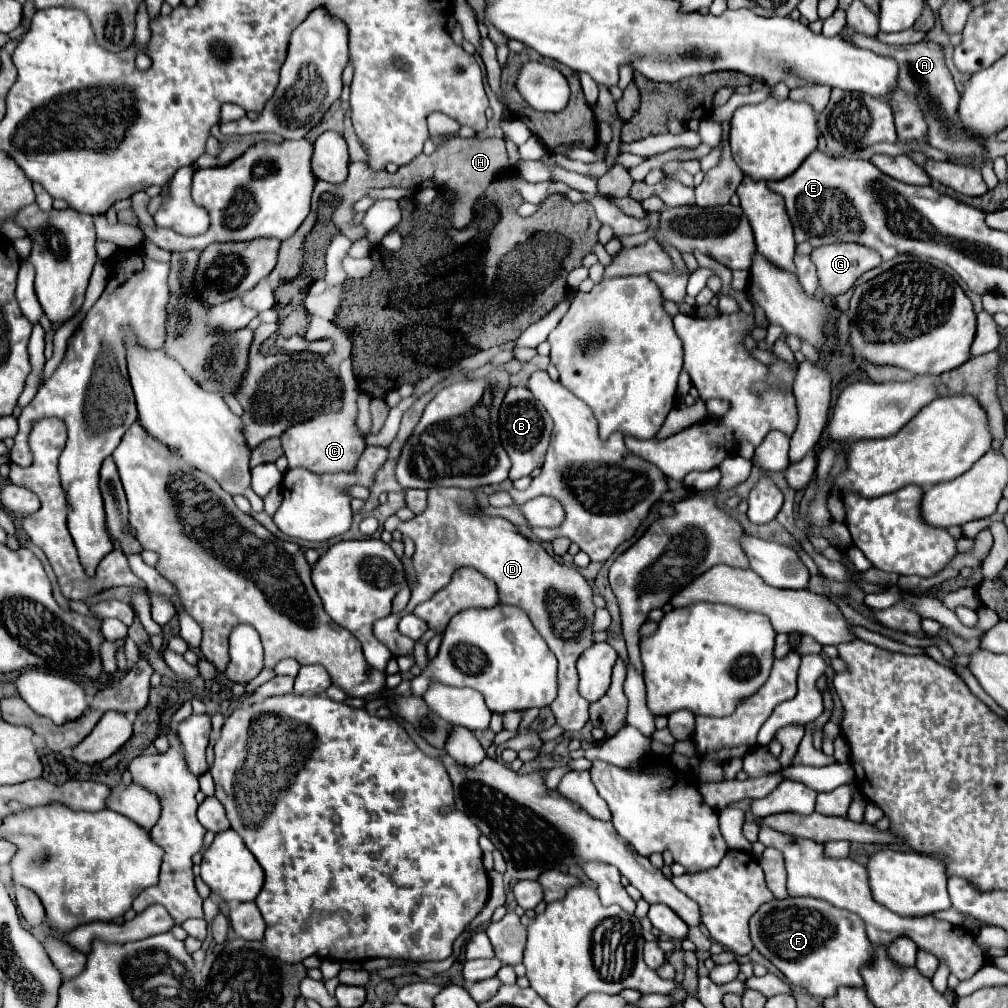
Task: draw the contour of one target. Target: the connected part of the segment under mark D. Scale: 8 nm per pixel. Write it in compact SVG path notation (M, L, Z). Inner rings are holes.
M433 488L429 490L423 514L411 520L399 520L393 515L384 523L384 530L399 530L415 542L413 562L419 586L411 588L411 600L405 612L413 612L417 604L429 600L435 592L447 586L455 568L473 566L483 572L497 584L501 604L523 608L535 630L557 656L559 696L551 704L551 710L565 733L577 732L589 720L589 702L577 692L579 678L575 664L581 652L593 646L593 618L597 610L593 604L593 590L577 568L559 564L539 542L525 538L515 524L505 518L477 518L471 514L473 508L477 508L477 502L471 490Z

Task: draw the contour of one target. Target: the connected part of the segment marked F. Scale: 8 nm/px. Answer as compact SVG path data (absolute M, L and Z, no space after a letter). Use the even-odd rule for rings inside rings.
M775 898L753 914L749 928L753 946L775 964L793 986L801 986L819 998L835 996L839 986L863 986L859 968L871 960L873 946L857 914L833 908L829 902L815 898Z

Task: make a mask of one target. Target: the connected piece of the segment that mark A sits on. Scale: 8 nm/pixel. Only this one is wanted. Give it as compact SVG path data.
M849 28L843 30L843 36L853 40L853 44L859 48L867 48L867 50L877 52L881 56L893 56L897 60L897 64L901 68L901 80L899 80L897 88L909 92L911 96L917 96L917 102L921 104L921 110L925 112L925 120L929 126L929 136L927 136L929 146L945 152L949 156L949 160L955 164L963 164L963 160L973 160L975 170L981 170L983 166L991 164L991 160L983 156L987 138L977 136L971 130L963 128L963 124L957 118L957 104L959 104L961 96L955 88L955 82L951 78L949 68L945 66L945 54L943 54L941 44L931 42L931 40L923 40L919 44L889 46L889 44L881 44L877 38L867 38L863 34L855 34L853 30L849 32Z

